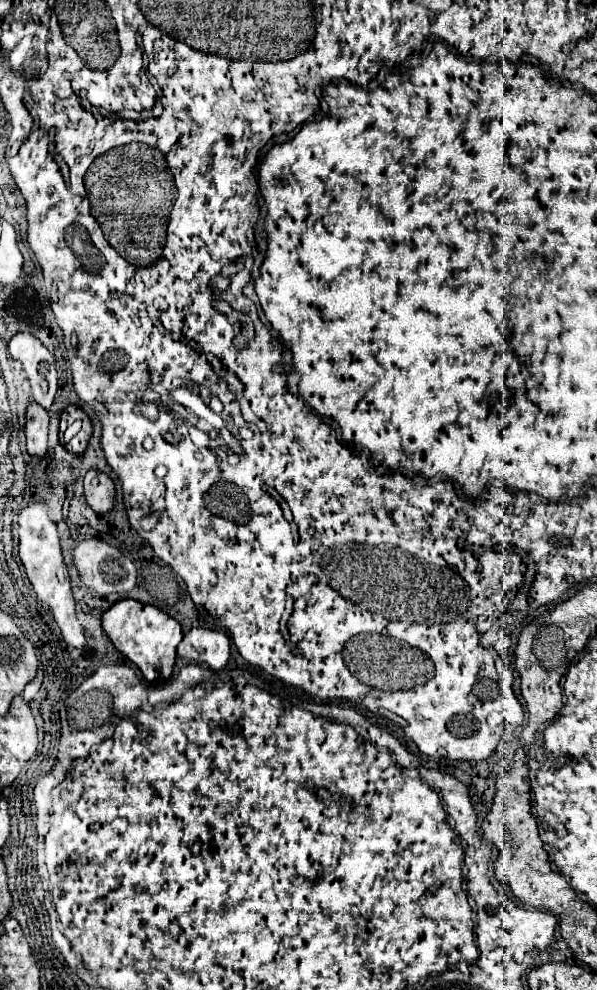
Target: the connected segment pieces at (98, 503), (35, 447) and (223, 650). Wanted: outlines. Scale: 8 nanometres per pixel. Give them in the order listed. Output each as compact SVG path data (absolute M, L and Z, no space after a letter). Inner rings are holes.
M90 469L84 477L84 497L94 513L108 515L114 509L116 497L114 481L106 473Z
M36 403L28 405L26 413L26 445L32 457L42 459L48 451L48 411Z
M194 627L180 641L178 655L220 671L230 659L230 639L224 631Z

